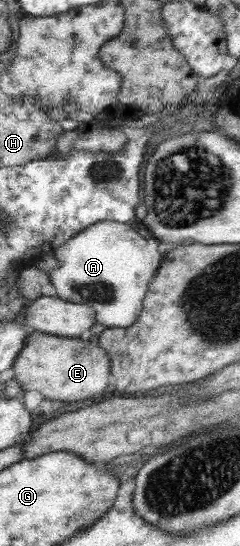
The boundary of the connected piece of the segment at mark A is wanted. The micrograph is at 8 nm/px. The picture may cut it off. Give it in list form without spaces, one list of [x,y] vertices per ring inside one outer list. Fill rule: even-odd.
[[[97,222],[54,250],[59,266],[49,272],[48,279],[57,298],[89,305],[104,328],[125,328],[137,320],[143,297],[158,271],[158,243],[139,222]]]

